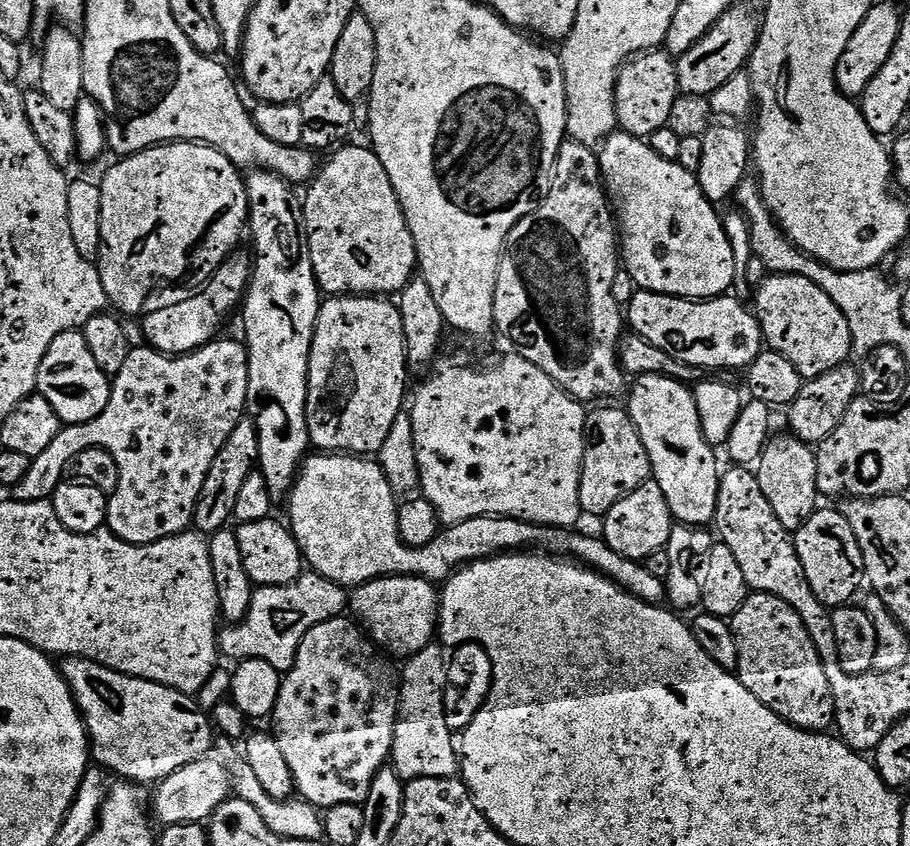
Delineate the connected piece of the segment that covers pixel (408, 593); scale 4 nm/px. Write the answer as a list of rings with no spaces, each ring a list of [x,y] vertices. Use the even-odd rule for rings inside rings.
[[[409,574],[378,576],[351,589],[350,608],[351,604],[351,615],[381,649],[392,647],[410,658],[433,643],[438,628],[438,588],[431,580]]]

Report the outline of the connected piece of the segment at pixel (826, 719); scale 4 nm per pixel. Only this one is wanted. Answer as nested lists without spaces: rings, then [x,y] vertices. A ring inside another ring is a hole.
[[[753,591],[731,615],[730,627],[736,640],[735,675],[754,694],[756,703],[764,704],[795,728],[824,732],[833,727],[835,712],[824,663],[800,613],[782,598]]]

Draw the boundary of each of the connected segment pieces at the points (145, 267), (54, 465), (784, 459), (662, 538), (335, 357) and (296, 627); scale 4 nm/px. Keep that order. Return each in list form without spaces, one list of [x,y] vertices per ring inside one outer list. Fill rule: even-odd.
[[[191,140],[158,144],[115,162],[104,180],[99,181],[102,224],[98,267],[111,307],[116,307],[117,313],[125,312],[122,313],[125,317],[136,318],[145,311],[144,292],[140,288],[152,279],[186,280],[193,276],[202,284],[216,272],[222,261],[235,251],[238,238],[244,234],[250,192],[244,189],[241,169],[209,144]]]
[[[213,338],[208,343],[196,349],[195,352],[186,352],[183,354],[165,354],[151,346],[131,349],[128,357],[122,362],[122,366],[116,371],[112,380],[110,402],[106,406],[106,411],[108,411],[108,428],[111,428],[110,433],[105,431],[104,424],[95,424],[93,420],[89,421],[92,428],[85,428],[83,424],[61,427],[60,433],[54,438],[54,442],[50,442],[50,446],[46,446],[46,450],[42,450],[42,454],[35,456],[31,463],[29,463],[26,478],[20,484],[15,485],[15,499],[38,500],[51,497],[52,491],[60,485],[60,481],[65,475],[70,461],[79,452],[87,448],[107,448],[109,454],[114,458],[114,462],[118,462],[118,486],[108,497],[108,518],[106,521],[108,531],[113,532],[119,540],[126,540],[134,544],[146,544],[149,540],[158,540],[165,534],[191,529],[193,527],[193,518],[188,515],[188,512],[184,512],[184,504],[188,504],[188,500],[192,500],[192,492],[194,490],[198,490],[204,486],[205,480],[208,479],[209,472],[215,462],[216,455],[224,448],[224,444],[230,438],[231,432],[239,426],[240,421],[245,419],[246,416],[248,349],[239,339],[237,339],[238,341],[220,339]]]
[[[793,434],[786,436],[773,435],[760,452],[755,461],[754,471],[756,481],[770,502],[770,510],[782,522],[782,526],[789,530],[801,528],[810,518],[810,514],[818,507],[818,489],[816,486],[816,454],[807,443],[804,443]],[[776,436],[776,437],[775,437]]]
[[[649,478],[644,484],[627,492],[602,517],[604,532],[602,539],[618,554],[631,560],[647,561],[656,551],[667,549],[668,539],[674,527],[672,511],[666,506],[666,500],[655,480]]]
[[[333,296],[320,305],[316,318],[316,328],[312,331],[312,349],[308,354],[308,397],[306,398],[306,422],[308,439],[311,447],[328,454],[376,454],[379,453],[387,435],[390,434],[395,416],[405,407],[404,404],[404,368],[406,353],[404,351],[404,328],[401,326],[400,310],[391,299],[379,296]]]
[[[305,571],[290,584],[259,585],[252,593],[250,608],[244,619],[235,623],[230,632],[230,656],[234,662],[260,659],[270,662],[286,674],[292,668],[302,638],[314,626],[328,621],[345,607],[340,585],[319,573]]]

